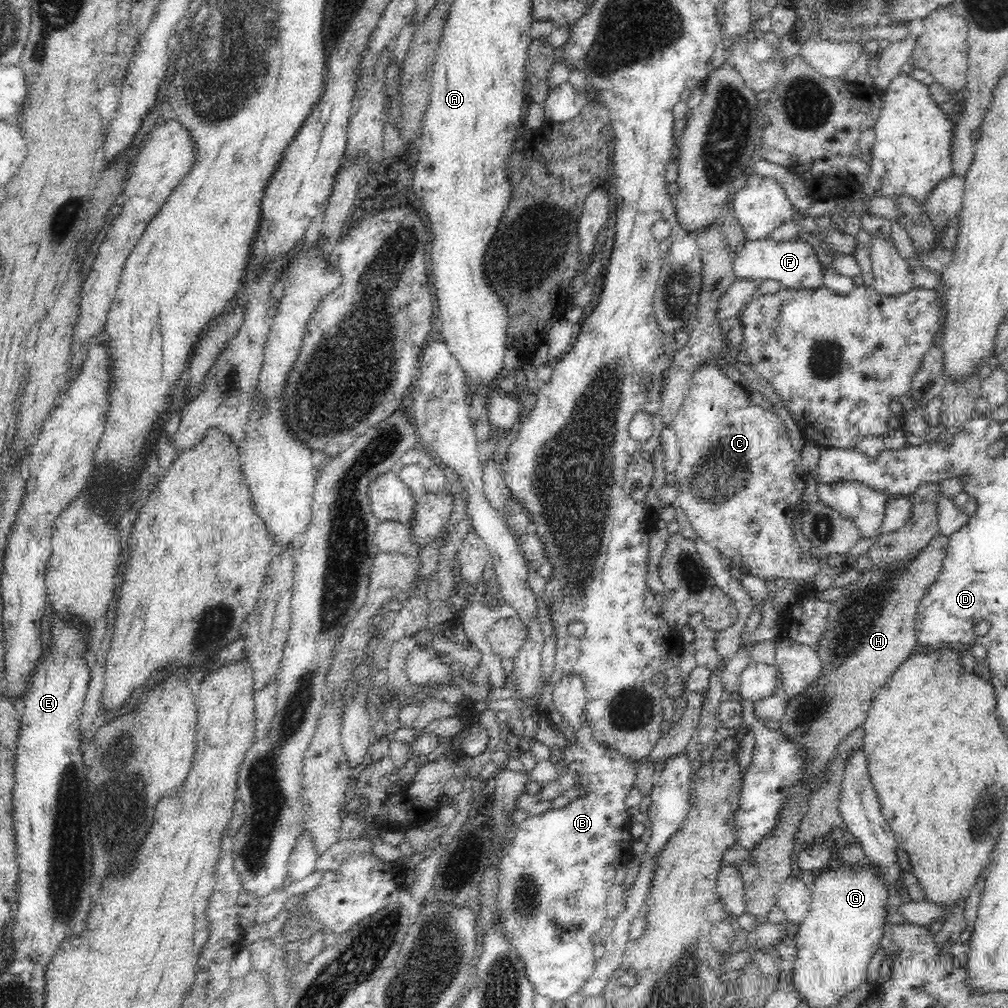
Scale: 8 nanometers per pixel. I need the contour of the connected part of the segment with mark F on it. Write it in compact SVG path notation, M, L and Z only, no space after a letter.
M770 237L762 240L746 239L735 250L733 273L738 280L778 281L783 289L815 290L823 287L823 271L819 269L812 245L799 238L775 242Z

